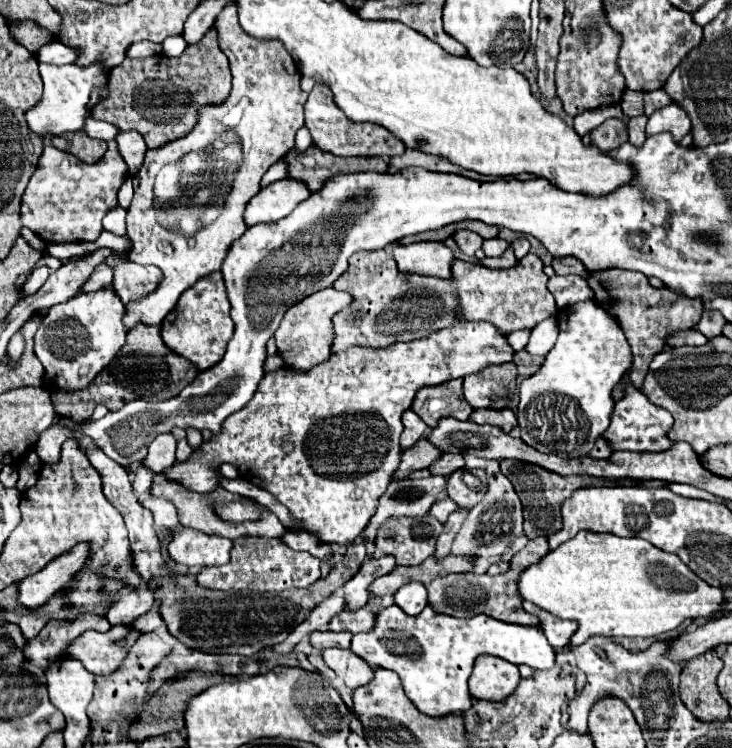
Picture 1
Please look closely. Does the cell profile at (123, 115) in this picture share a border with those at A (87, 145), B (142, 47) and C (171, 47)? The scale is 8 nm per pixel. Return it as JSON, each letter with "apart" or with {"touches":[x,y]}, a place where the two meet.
{"A":"apart","B":{"touches":[143,57]},"C":{"touches":[176,56]}}

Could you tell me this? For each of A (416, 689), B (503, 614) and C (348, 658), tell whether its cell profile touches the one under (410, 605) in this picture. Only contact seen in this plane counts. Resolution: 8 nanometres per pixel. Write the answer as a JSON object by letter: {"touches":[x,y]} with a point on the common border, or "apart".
{"A":{"touches":[407,613]},"B":{"touches":[426,595]},"C":"apart"}

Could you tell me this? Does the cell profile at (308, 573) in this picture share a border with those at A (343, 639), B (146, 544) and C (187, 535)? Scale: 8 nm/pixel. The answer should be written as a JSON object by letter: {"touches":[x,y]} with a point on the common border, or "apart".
{"A":"apart","B":{"touches":[252,589]},"C":{"touches":[223,564]}}

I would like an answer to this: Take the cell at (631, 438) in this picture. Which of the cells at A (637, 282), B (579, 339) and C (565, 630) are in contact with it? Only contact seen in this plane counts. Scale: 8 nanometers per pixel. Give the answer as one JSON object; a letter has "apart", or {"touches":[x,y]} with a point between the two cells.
{"A":{"touches":[634,384]},"B":{"touches":[609,418]},"C":"apart"}

